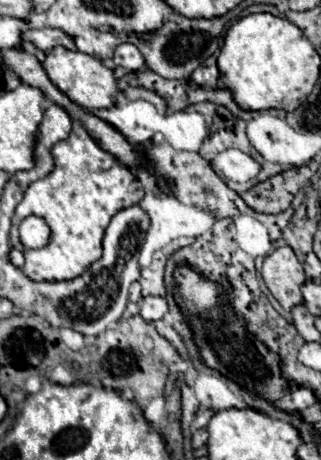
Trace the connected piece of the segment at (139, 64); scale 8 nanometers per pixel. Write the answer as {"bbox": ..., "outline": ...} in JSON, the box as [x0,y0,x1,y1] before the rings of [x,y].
{"bbox":[112,42,144,72],"outline":[[[124,42],[116,48],[112,60],[114,60],[116,66],[126,68],[128,72],[136,72],[136,70],[144,68],[144,58],[142,58],[140,50],[134,44],[128,44],[128,42]]]}

